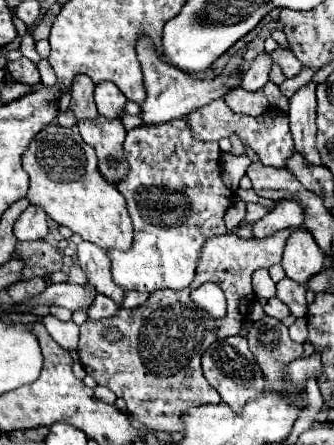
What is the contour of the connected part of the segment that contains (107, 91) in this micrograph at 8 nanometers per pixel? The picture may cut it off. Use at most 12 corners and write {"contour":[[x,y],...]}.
{"contour":[[111,81],[95,85],[97,111],[119,117],[127,97]]}

